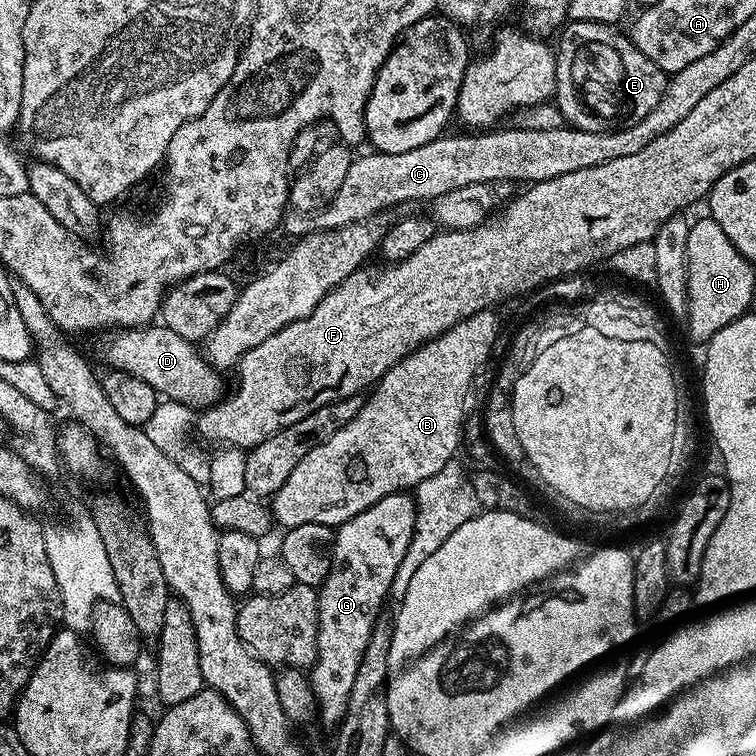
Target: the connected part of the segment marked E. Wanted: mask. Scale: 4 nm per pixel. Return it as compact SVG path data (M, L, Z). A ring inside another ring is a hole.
M574 20L565 23L559 33L561 36L556 56L554 104L560 107L561 114L568 119L565 121L571 127L591 132L613 132L615 128L625 128L634 122L642 122L642 118L646 118L646 114L650 114L650 110L658 106L658 98L662 98L669 77L627 35L616 40L616 31L611 24Z

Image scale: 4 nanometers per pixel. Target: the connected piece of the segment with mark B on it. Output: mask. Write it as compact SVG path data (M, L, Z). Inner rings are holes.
M492 310L475 312L470 318L450 326L450 330L446 330L438 338L427 340L425 344L412 351L409 356L403 356L394 366L390 366L390 370L386 370L384 377L376 381L374 387L367 393L365 402L358 410L358 414L354 414L354 418L350 418L350 422L346 422L346 426L342 426L342 430L338 430L338 434L330 434L330 438L326 438L326 442L314 446L314 450L310 450L310 454L306 454L306 458L302 458L302 462L298 462L298 466L294 466L290 478L286 478L286 482L282 482L282 486L275 496L271 497L270 511L273 521L277 525L281 524L281 529L284 530L294 526L306 526L307 524L339 526L345 524L350 518L354 518L354 514L362 514L362 510L374 506L374 502L378 502L390 494L415 489L417 484L421 484L426 478L430 478L430 474L438 474L438 470L442 470L442 466L453 463L455 456L452 455L455 454L456 448L458 452L462 444L466 413L464 399L467 398L468 391L472 388L472 379L479 374L480 367L487 362L488 355L491 354L492 347L496 344L496 335L500 332L500 320L495 316L496 314Z

